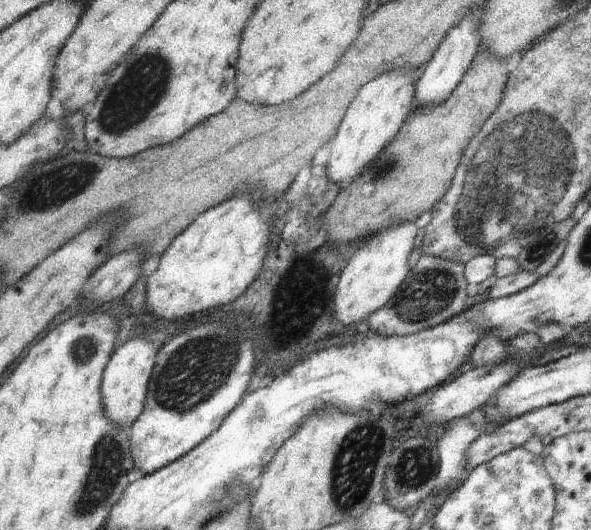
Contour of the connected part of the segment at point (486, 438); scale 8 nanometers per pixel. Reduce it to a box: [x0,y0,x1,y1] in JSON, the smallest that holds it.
[465,417,525,475]

